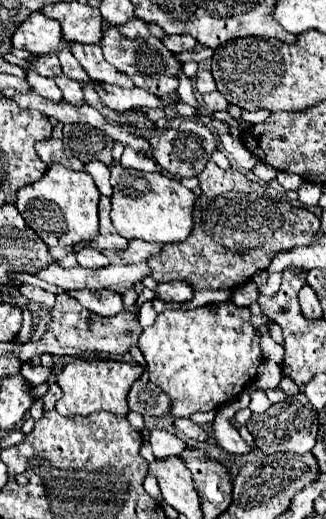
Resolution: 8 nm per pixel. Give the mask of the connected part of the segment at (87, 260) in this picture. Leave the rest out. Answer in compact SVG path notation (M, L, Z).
M84 246L76 252L76 258L78 258L78 264L82 268L102 268L102 266L108 266L108 258L96 250L96 248L90 248L90 246Z

